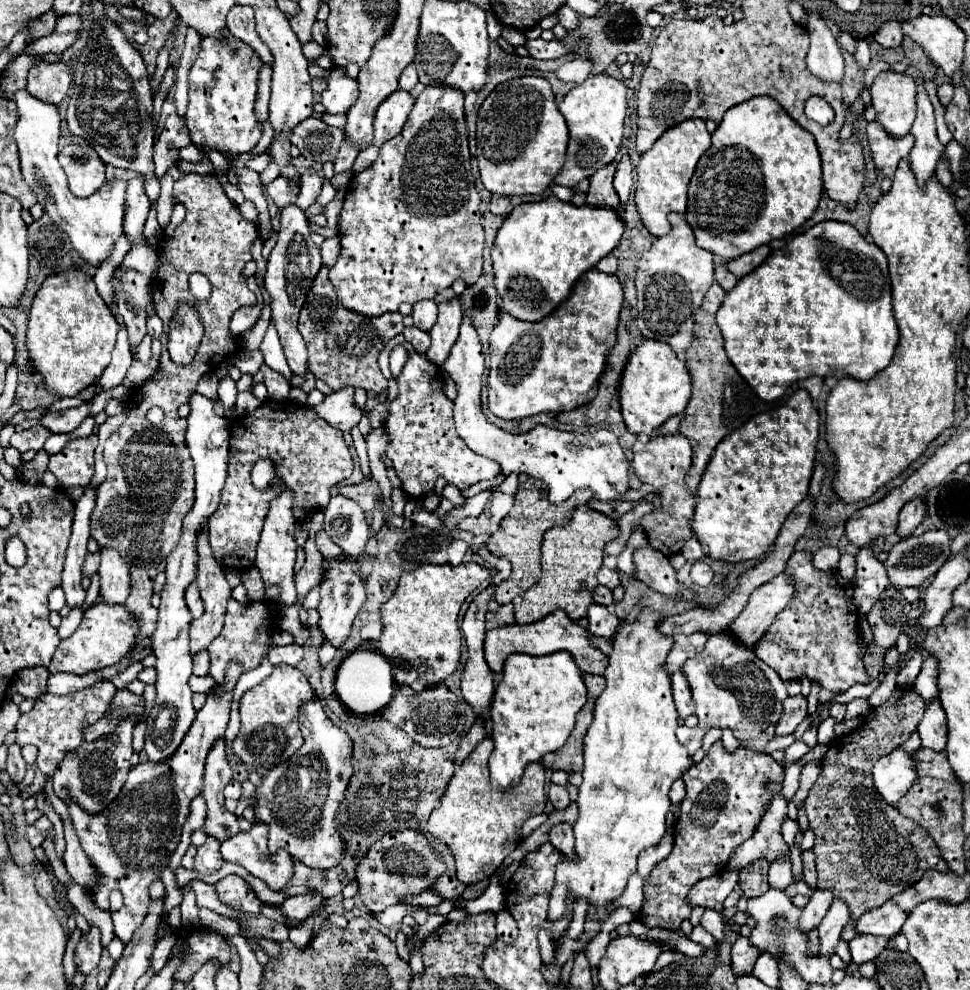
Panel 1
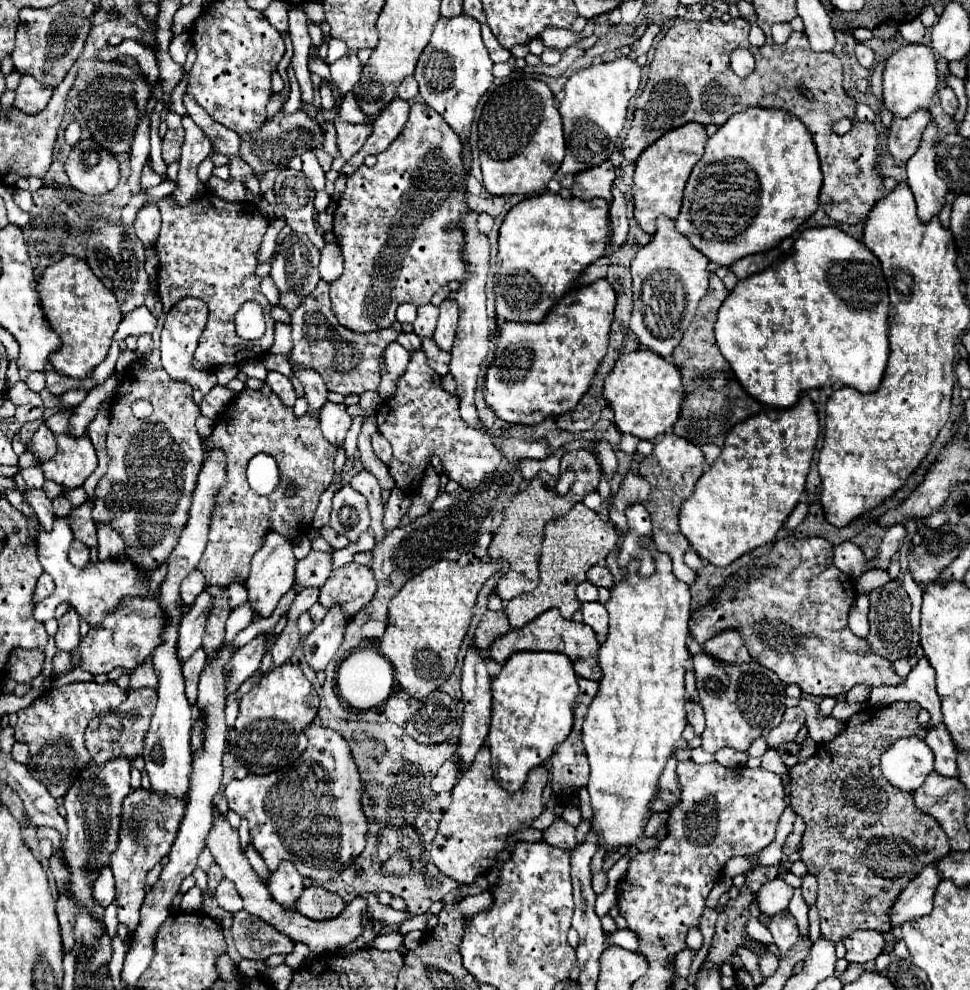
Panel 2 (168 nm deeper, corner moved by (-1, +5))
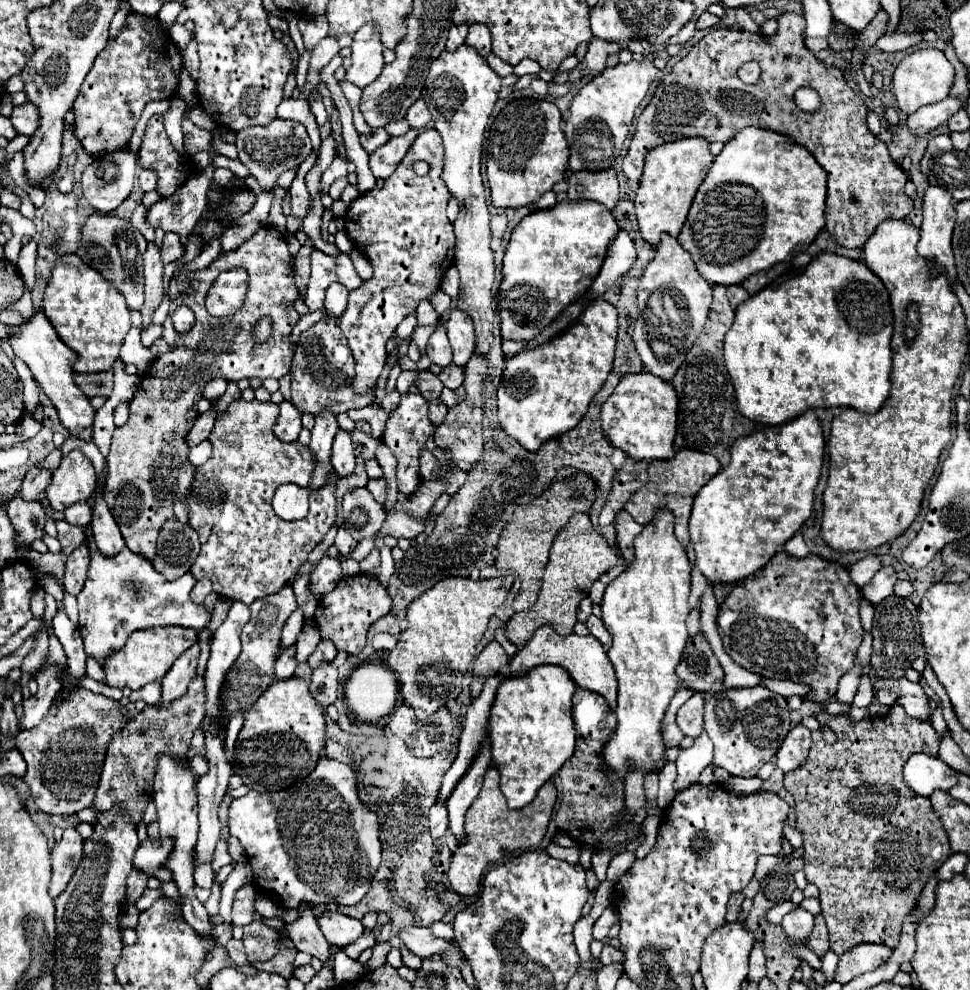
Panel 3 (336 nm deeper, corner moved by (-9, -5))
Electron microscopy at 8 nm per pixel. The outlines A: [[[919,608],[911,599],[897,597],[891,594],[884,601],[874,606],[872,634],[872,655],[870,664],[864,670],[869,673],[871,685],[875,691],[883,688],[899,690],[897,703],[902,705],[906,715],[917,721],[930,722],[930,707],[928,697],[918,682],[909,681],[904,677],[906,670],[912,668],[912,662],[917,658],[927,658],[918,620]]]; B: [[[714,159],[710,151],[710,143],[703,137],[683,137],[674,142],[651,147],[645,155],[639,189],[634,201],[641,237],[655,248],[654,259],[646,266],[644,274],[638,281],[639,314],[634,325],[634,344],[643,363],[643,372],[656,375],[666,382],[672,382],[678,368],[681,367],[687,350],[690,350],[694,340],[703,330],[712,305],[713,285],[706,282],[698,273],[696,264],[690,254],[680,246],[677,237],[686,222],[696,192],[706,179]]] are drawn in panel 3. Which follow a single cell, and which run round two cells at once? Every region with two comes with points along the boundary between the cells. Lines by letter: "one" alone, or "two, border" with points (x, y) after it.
A: two, border (868, 665), (873, 669), (874, 674), (878, 678), (904, 678)
B: two, border (676, 238), (664, 232), (655, 247)

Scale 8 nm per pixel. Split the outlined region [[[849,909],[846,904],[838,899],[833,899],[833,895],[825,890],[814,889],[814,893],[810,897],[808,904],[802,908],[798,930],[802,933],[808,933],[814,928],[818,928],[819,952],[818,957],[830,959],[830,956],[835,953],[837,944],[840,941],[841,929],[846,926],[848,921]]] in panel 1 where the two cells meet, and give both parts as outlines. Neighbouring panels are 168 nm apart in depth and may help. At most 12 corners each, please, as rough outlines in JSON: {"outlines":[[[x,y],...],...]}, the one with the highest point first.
{"outlines":[[[814,889],[802,908],[798,930],[818,928],[833,895]],[[834,899],[819,926],[818,957],[830,959],[848,921],[846,904]]]}

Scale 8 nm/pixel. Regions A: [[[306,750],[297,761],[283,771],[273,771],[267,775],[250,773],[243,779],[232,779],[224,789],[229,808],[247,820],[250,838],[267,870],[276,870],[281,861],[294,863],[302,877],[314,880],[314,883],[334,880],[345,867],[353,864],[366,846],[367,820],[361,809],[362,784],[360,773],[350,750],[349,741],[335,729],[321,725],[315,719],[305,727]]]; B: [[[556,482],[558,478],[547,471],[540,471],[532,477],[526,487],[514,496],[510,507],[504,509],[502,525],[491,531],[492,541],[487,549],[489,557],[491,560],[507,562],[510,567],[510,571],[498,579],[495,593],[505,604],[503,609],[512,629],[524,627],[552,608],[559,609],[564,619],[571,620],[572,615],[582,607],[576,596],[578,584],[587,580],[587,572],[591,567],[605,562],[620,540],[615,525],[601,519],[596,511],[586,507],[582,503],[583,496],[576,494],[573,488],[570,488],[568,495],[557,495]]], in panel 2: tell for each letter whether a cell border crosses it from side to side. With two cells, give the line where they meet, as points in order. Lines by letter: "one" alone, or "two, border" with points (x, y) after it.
A: one
B: two, border (581, 502), (578, 501), (564, 516), (551, 519), (543, 528), (537, 585), (504, 603)

